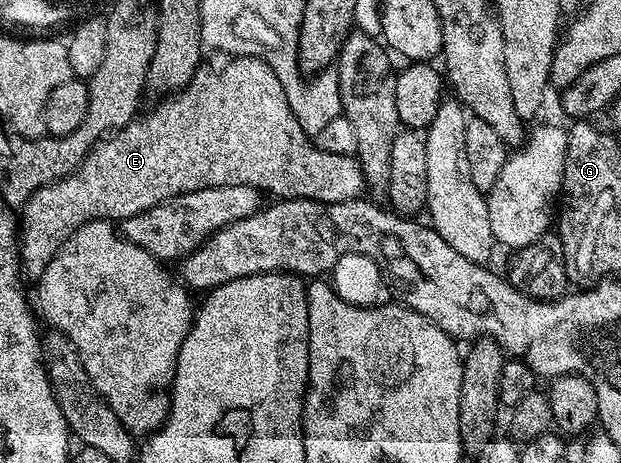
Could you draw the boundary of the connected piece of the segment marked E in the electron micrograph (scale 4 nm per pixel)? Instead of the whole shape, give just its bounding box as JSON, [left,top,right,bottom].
[17,55,364,281]

